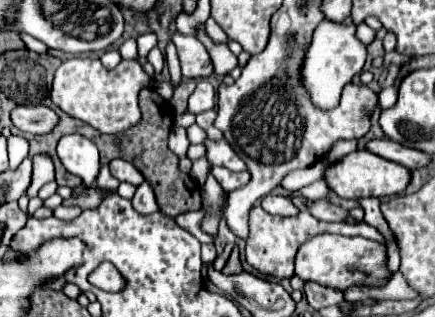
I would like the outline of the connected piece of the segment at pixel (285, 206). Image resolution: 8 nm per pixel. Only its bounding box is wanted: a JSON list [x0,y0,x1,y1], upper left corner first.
[260,194,298,216]

